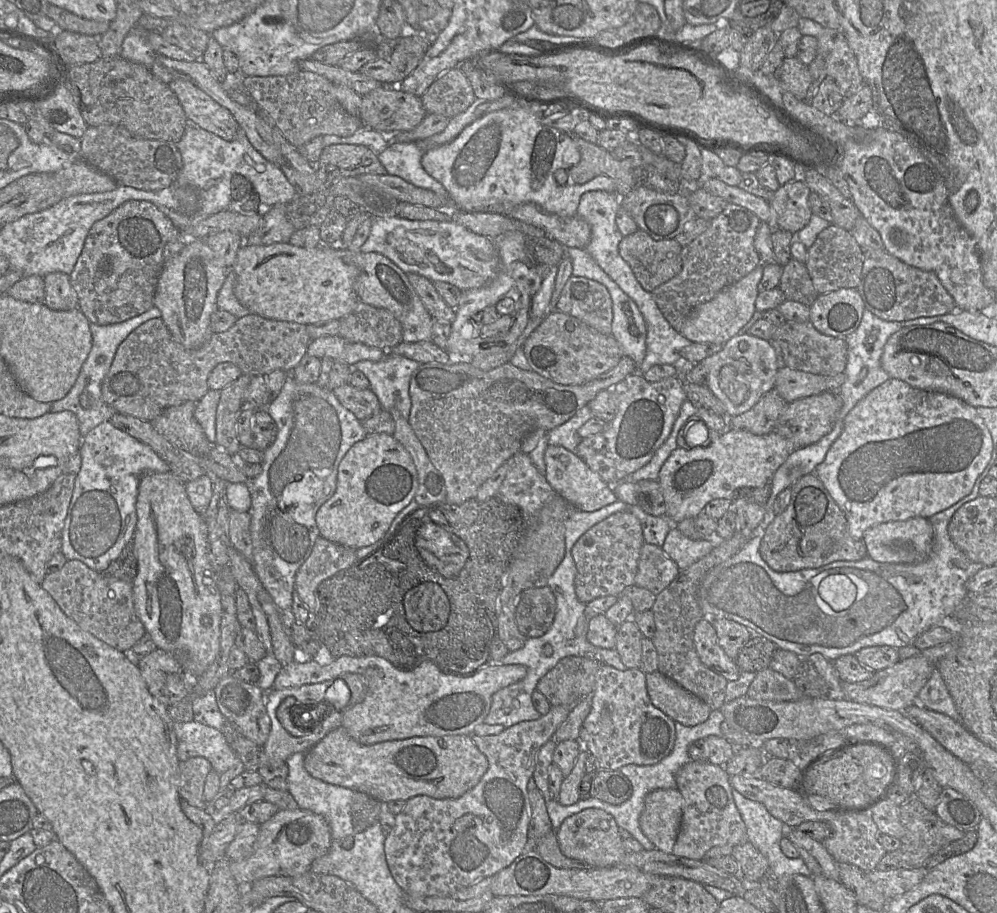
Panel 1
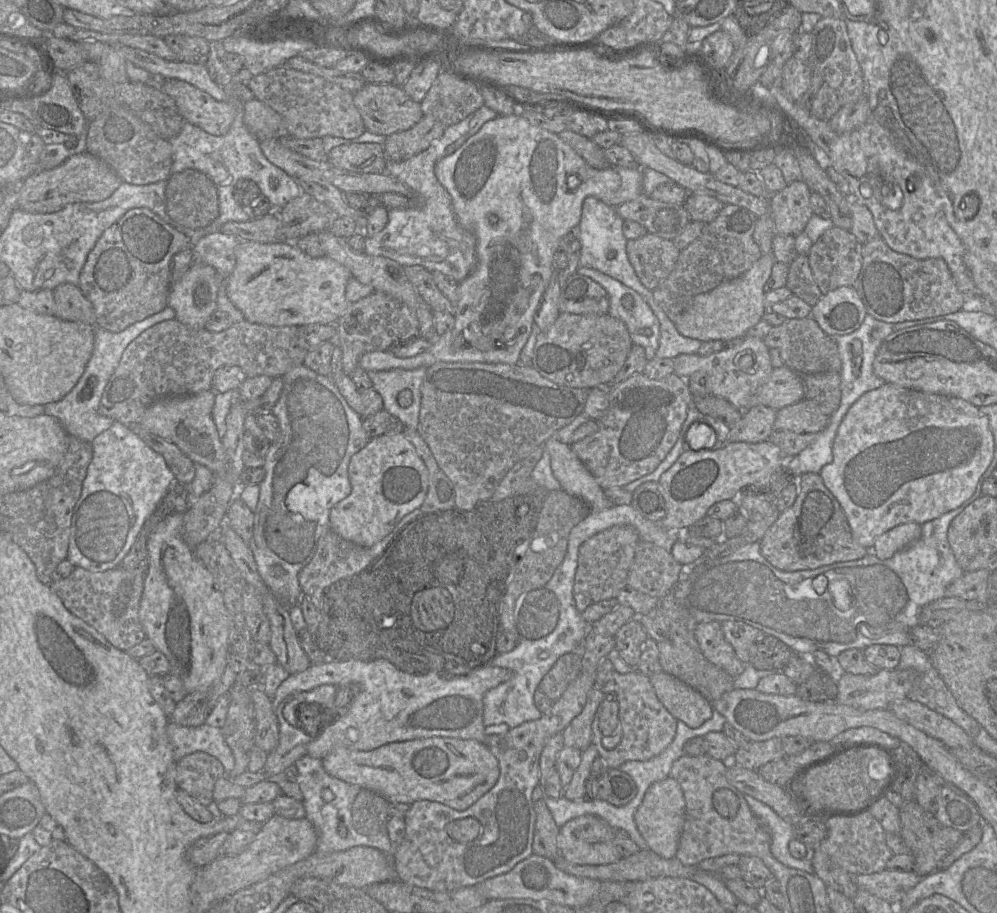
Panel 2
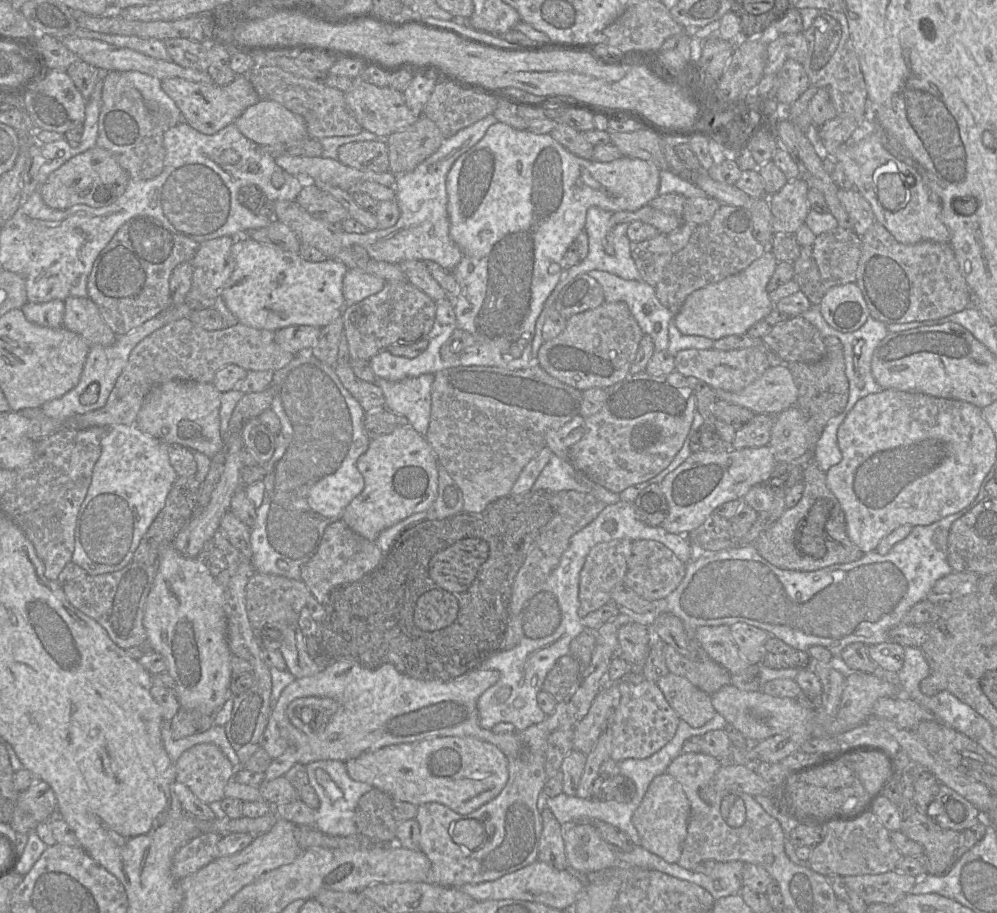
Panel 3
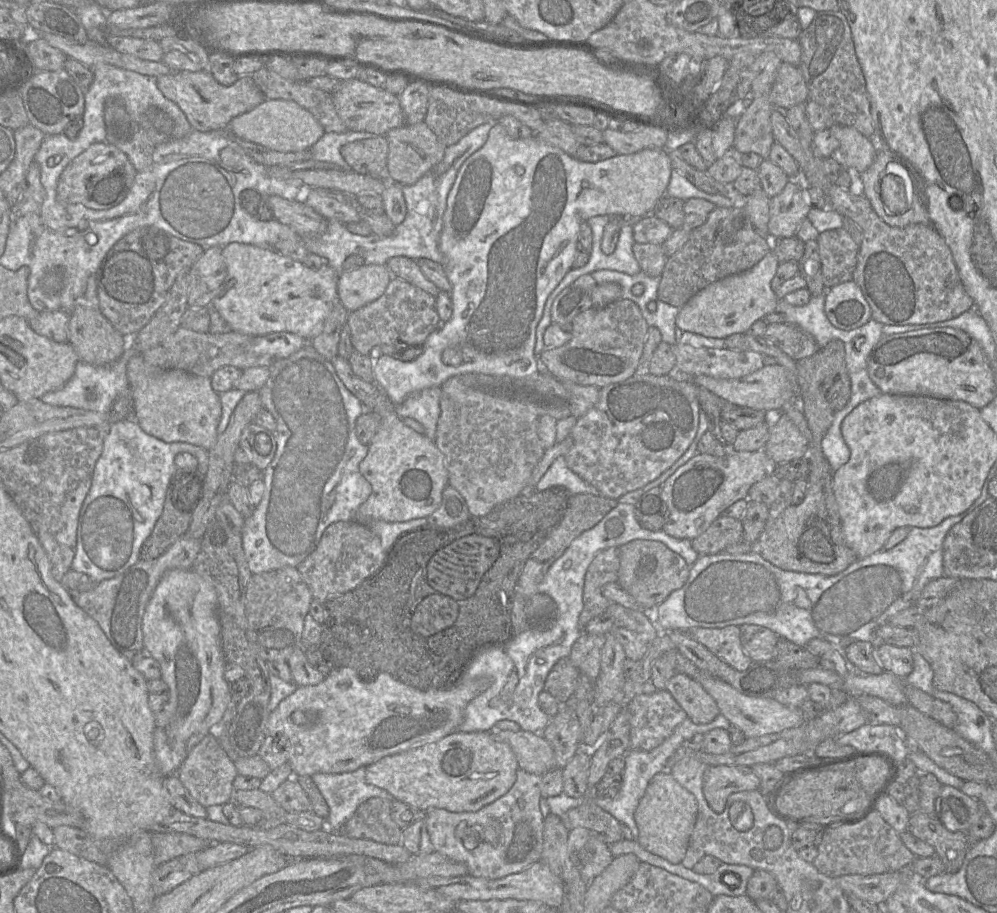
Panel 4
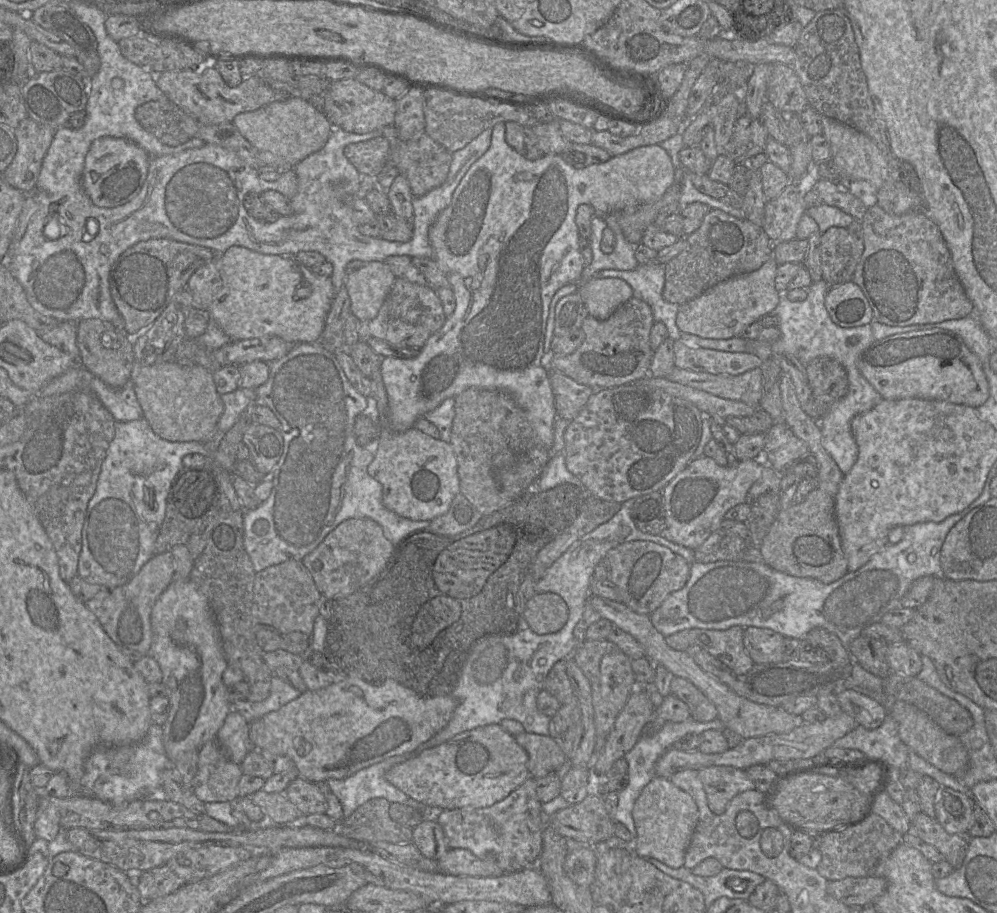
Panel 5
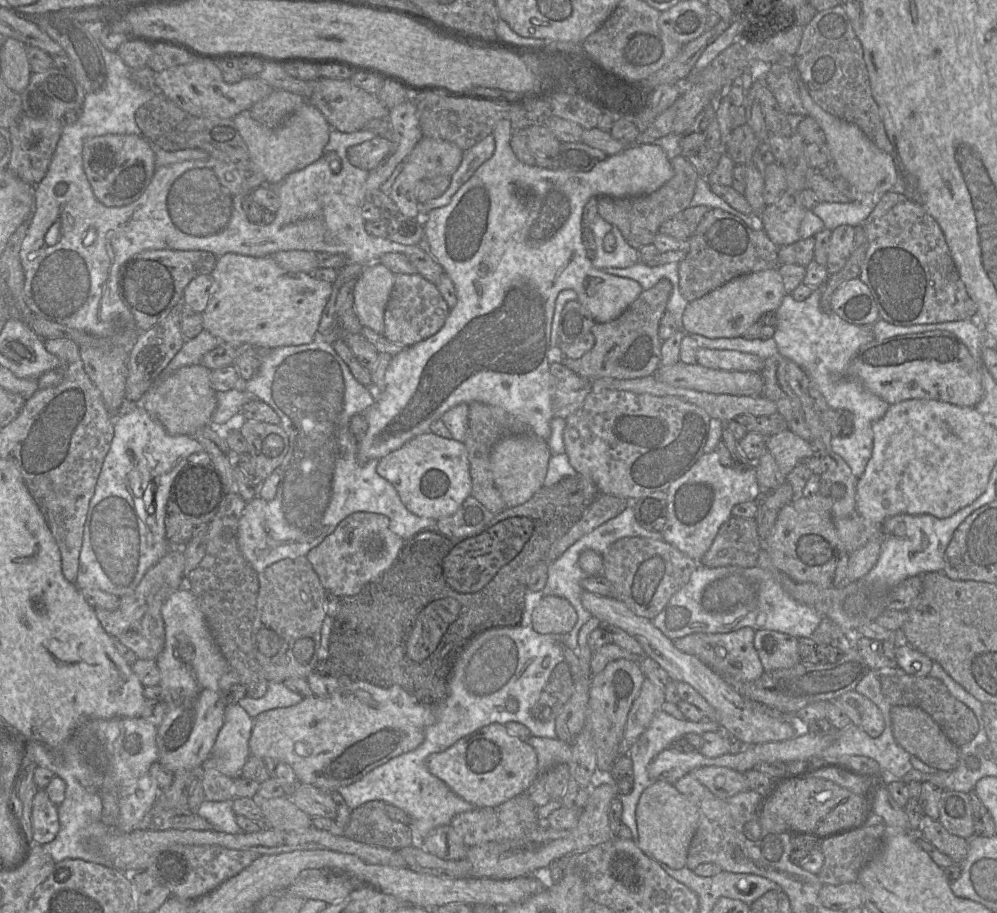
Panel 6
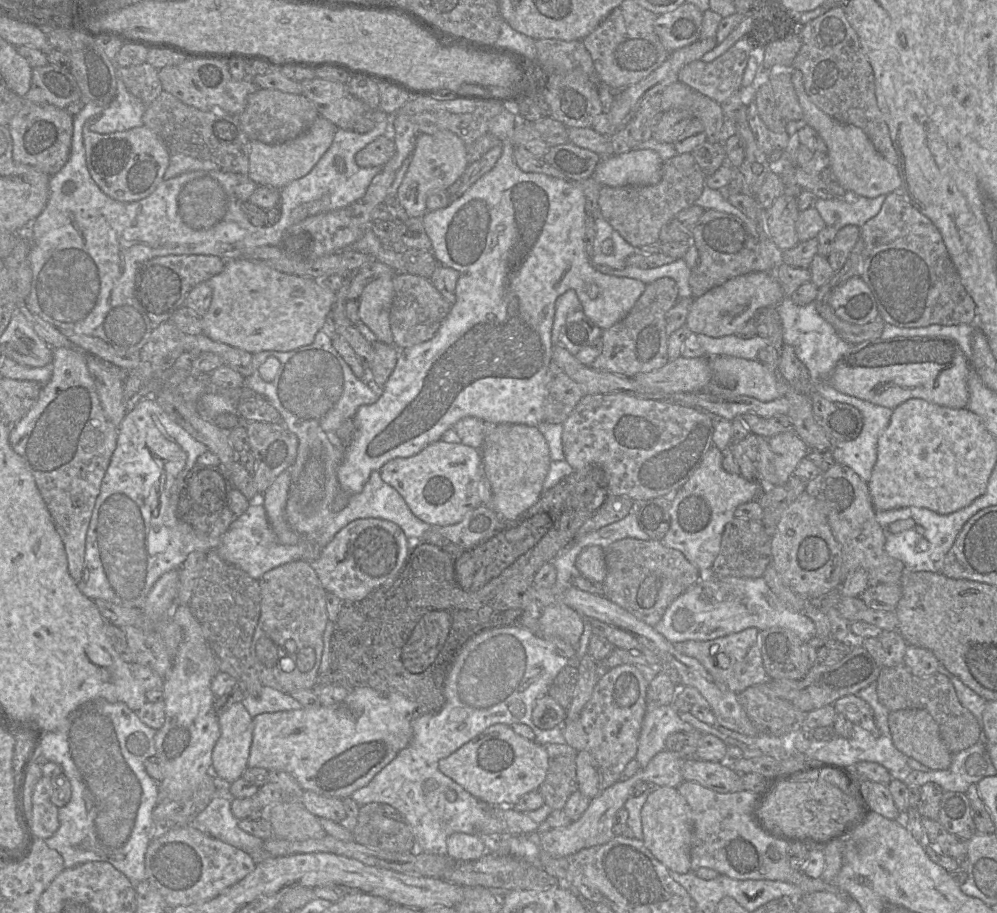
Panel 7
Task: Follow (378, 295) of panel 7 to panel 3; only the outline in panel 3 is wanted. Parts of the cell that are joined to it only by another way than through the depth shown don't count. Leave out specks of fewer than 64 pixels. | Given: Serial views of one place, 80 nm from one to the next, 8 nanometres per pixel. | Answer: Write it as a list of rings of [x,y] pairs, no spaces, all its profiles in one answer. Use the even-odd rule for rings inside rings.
[[[348,269],[342,283],[346,306],[356,304],[380,292],[386,285],[384,279],[361,269]]]

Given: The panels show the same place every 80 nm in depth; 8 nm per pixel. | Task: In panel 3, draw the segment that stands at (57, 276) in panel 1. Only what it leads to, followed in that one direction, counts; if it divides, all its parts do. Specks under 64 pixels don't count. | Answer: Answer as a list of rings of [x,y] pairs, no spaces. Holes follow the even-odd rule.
[[[68,297],[64,301],[63,326],[92,345],[112,345],[117,335],[102,319],[98,307],[89,297]]]

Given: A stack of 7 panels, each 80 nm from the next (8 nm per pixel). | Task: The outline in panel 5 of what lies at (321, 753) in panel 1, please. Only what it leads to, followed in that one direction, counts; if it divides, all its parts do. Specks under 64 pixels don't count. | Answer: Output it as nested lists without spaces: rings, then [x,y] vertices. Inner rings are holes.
[[[499,724],[465,731],[391,767],[386,780],[410,798],[445,810],[484,808],[505,799],[529,777],[528,754]]]

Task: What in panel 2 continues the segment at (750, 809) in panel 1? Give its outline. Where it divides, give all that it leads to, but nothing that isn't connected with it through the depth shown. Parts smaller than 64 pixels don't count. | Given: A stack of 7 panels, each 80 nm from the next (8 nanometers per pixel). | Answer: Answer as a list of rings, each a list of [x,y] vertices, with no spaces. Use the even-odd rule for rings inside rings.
[[[744,794],[752,813],[769,828],[771,834],[770,850],[775,859],[787,867],[813,873],[813,867],[809,859],[796,859],[791,856],[788,845],[794,839],[794,825],[781,818],[771,807]]]

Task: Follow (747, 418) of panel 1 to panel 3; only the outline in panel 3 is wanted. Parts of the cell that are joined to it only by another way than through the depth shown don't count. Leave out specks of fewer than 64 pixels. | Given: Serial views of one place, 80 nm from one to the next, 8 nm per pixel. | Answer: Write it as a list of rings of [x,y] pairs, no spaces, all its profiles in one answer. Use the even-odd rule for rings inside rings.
[[[755,414],[749,422],[736,429],[733,441],[727,446],[733,449],[766,446],[770,441],[773,424],[774,416]]]

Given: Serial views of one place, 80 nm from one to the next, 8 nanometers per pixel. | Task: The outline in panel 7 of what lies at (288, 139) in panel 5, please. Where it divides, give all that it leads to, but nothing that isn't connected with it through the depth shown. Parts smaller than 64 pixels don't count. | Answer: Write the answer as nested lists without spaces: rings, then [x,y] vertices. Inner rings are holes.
[[[319,115],[305,132],[282,144],[268,145],[250,140],[248,178],[258,186],[280,190],[290,182],[306,176],[331,146],[335,129],[329,120]]]

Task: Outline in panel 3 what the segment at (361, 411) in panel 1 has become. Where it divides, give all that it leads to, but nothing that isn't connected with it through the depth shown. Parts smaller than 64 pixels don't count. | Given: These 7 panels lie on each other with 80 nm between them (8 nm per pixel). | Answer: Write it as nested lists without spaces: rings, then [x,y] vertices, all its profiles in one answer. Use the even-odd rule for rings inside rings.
[[[335,366],[334,372],[365,413],[384,407],[382,390],[374,383],[367,383],[358,379],[350,366]]]

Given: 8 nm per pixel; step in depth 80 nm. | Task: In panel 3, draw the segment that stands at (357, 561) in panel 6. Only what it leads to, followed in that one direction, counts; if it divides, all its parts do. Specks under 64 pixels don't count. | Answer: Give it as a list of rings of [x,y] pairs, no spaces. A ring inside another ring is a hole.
[[[336,521],[326,528],[316,553],[301,567],[301,580],[324,605],[333,588],[360,580],[380,563],[383,554],[376,541],[355,533],[343,521]]]

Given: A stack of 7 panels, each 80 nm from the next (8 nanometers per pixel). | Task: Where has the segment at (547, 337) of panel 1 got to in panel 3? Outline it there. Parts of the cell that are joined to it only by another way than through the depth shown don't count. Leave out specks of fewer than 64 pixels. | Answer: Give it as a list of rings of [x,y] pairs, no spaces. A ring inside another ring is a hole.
[[[604,302],[597,308],[569,317],[566,328],[560,335],[543,342],[535,363],[552,377],[580,391],[594,387],[607,389],[629,375],[630,366],[636,357],[643,336],[643,331],[625,302]]]

